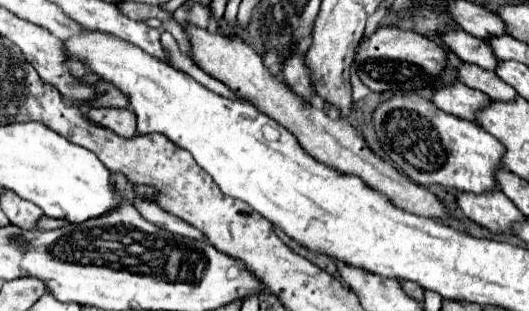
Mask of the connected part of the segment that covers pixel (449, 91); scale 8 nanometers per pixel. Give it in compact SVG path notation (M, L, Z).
M453 83L453 85L445 85L445 87L437 89L433 95L433 103L439 109L443 109L459 119L477 123L477 113L481 109L489 107L491 99L485 93L471 89L463 83Z

